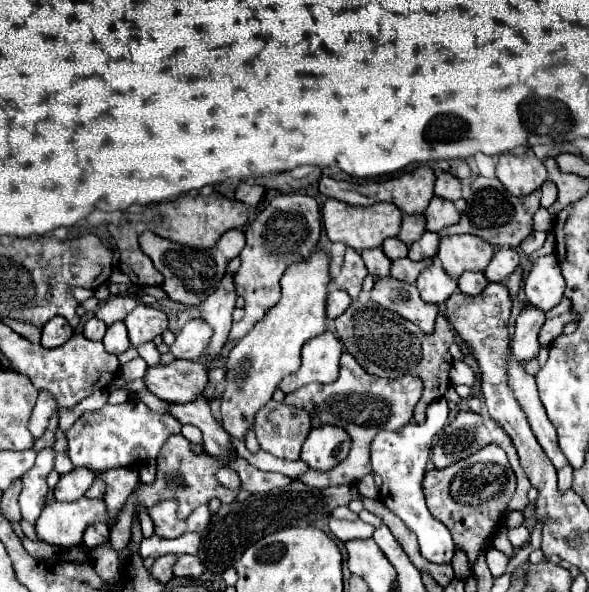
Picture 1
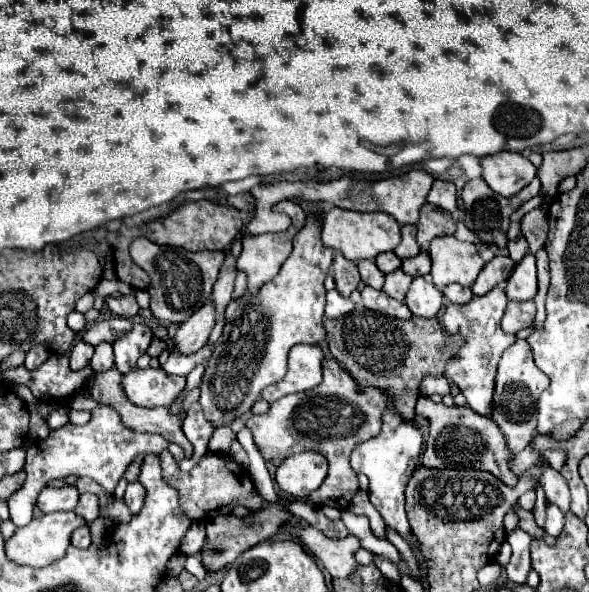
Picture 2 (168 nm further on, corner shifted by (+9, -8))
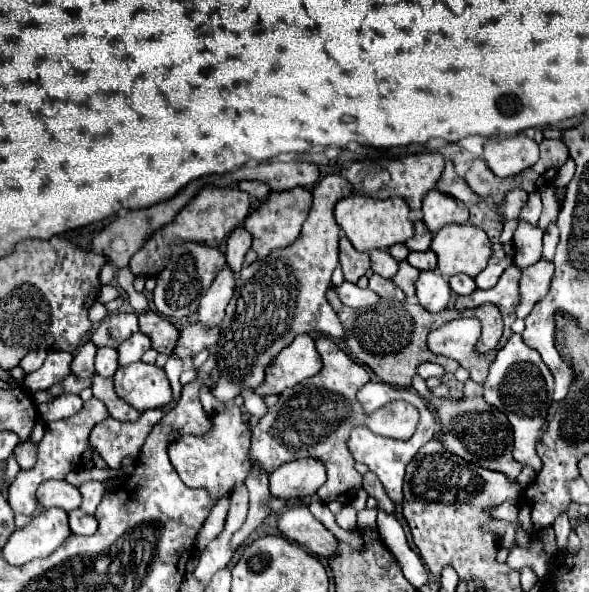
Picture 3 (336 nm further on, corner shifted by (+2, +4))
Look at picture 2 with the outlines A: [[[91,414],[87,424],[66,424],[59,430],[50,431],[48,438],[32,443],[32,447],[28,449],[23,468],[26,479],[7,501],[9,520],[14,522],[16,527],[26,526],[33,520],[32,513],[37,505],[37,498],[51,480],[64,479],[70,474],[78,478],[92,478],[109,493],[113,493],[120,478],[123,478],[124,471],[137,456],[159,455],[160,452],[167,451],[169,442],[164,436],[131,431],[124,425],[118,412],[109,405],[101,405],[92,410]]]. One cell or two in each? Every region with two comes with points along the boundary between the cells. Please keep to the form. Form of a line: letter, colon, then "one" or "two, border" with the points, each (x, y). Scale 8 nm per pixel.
A: one

